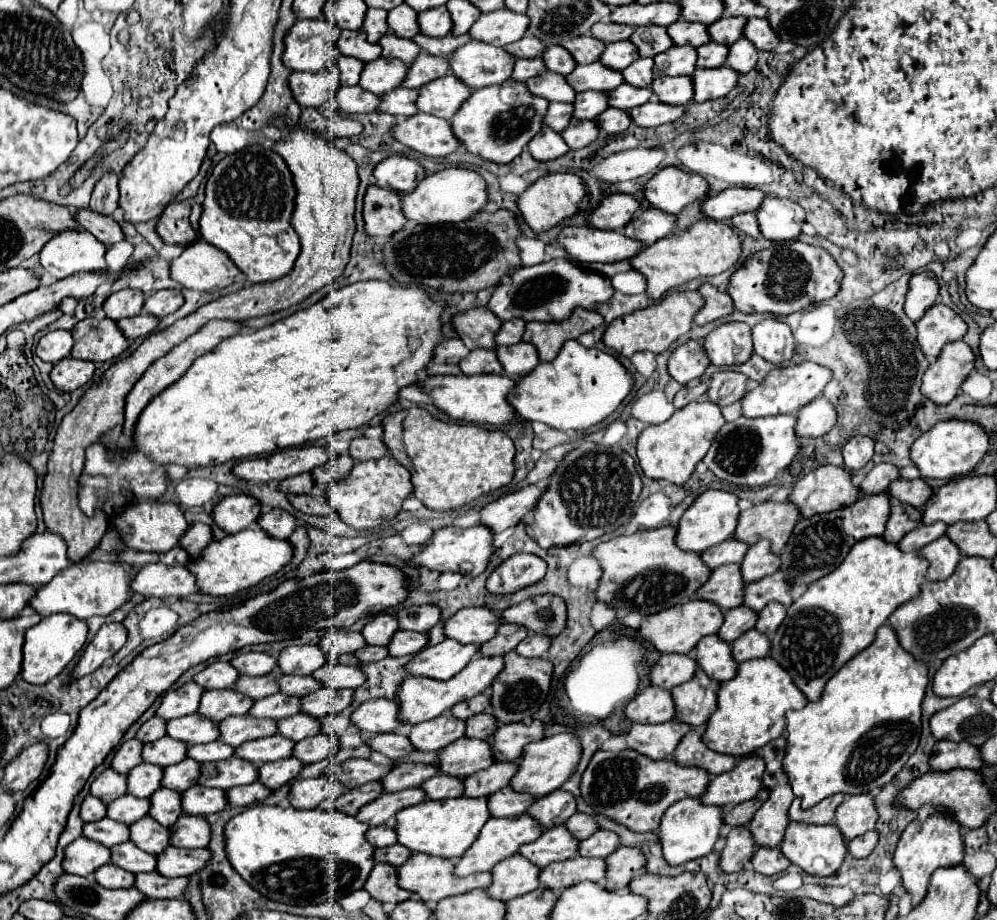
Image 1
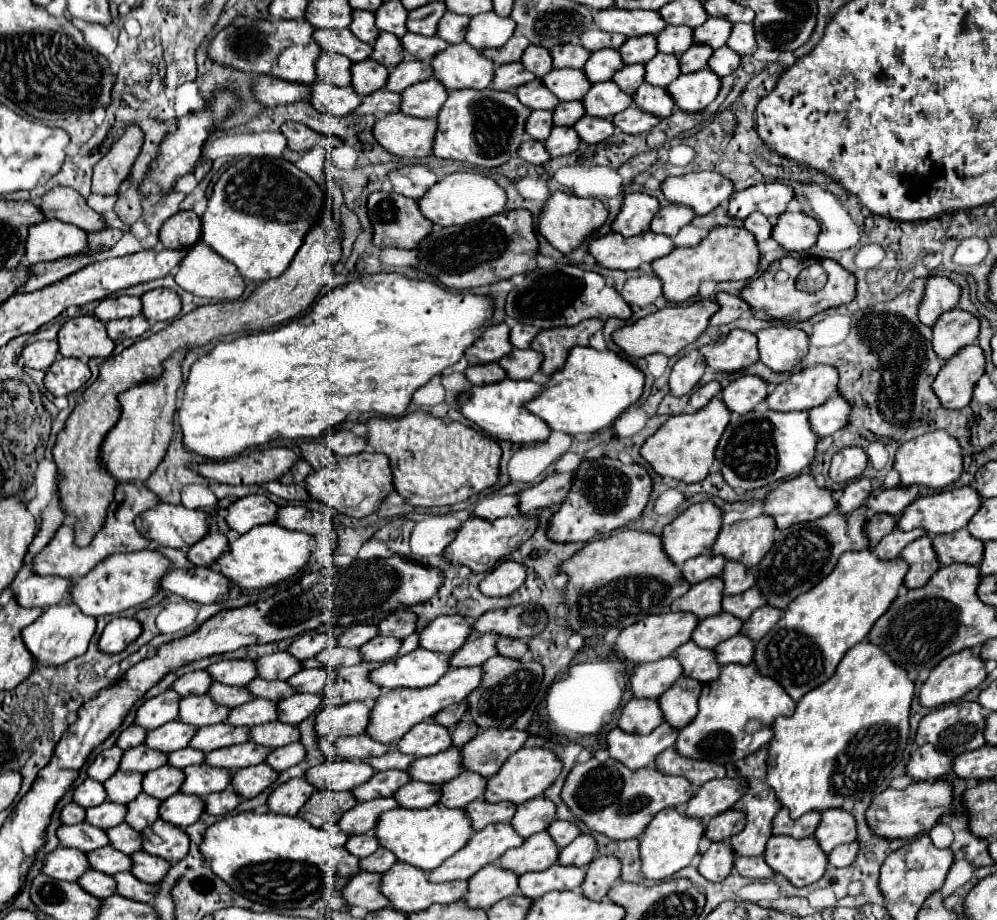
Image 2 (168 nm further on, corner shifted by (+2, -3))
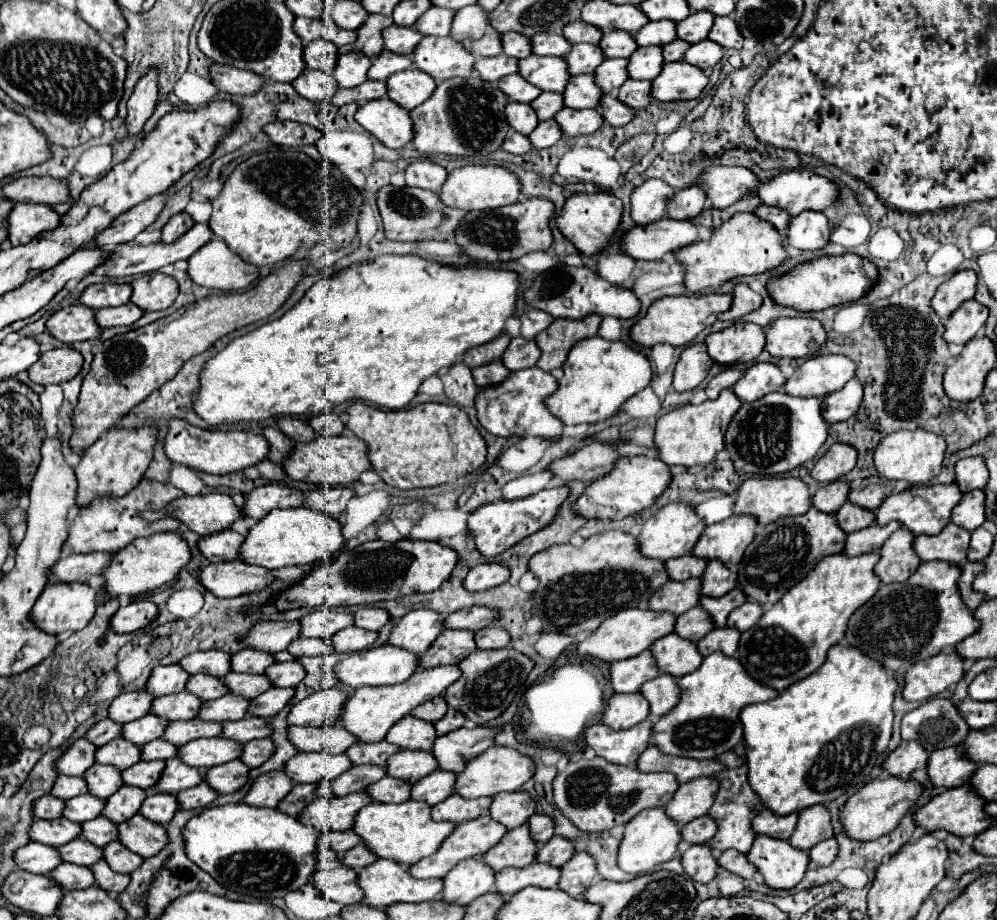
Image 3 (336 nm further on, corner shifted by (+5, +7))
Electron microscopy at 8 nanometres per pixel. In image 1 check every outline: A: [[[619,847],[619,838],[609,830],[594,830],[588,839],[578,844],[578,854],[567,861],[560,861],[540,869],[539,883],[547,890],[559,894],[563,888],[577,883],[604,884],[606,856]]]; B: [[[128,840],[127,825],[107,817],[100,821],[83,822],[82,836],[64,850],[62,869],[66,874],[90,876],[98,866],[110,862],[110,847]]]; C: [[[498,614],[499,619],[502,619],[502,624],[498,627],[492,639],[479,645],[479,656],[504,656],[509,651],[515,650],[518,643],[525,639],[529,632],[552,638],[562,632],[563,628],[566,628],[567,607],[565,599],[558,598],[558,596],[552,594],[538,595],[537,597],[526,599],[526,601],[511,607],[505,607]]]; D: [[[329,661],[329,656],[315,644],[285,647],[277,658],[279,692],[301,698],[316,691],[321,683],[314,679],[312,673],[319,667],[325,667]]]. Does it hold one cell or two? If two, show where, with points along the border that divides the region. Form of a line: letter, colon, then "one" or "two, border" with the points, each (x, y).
A: two, border (577, 855), (591, 857), (605, 859)
B: two, border (82, 837), (96, 842), (109, 847)
C: two, border (502, 622), (521, 625), (528, 632)
D: two, border (280, 673), (296, 674), (311, 675)

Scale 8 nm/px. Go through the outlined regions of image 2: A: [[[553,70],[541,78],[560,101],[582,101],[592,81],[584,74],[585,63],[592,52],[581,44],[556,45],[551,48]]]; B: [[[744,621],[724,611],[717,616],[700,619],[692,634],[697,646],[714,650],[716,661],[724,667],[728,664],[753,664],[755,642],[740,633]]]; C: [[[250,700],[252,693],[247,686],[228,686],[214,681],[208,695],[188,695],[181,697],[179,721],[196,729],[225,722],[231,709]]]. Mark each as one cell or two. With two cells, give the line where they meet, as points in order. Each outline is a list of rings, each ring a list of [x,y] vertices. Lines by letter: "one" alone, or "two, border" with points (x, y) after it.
A: two, border (553, 69), (568, 68), (582, 69)
B: two, border (739, 633), (720, 641), (712, 649)
C: two, border (208, 694), (214, 701), (231, 708)

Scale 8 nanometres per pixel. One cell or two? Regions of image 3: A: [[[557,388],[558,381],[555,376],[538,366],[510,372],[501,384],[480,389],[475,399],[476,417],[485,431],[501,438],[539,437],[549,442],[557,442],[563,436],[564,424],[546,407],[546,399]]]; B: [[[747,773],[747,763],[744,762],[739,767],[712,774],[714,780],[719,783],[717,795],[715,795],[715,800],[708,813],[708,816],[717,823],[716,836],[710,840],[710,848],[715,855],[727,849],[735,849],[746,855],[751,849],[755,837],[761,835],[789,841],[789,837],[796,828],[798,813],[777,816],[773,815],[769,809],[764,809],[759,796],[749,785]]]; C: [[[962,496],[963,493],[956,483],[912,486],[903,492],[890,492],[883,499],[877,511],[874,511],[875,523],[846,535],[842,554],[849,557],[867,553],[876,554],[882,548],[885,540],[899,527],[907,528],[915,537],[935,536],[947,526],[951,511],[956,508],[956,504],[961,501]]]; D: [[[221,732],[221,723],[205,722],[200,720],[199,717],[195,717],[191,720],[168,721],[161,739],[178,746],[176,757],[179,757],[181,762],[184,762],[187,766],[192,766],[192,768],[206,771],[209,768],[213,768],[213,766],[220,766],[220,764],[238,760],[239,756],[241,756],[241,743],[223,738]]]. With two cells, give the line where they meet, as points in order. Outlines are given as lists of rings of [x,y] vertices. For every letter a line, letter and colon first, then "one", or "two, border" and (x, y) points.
A: one
B: two, border (763, 810), (759, 811), (750, 823), (750, 827), (756, 835)
C: two, border (873, 523), (884, 525), (891, 520), (895, 520), (901, 526)
D: two, border (221, 736), (197, 737), (178, 747)

